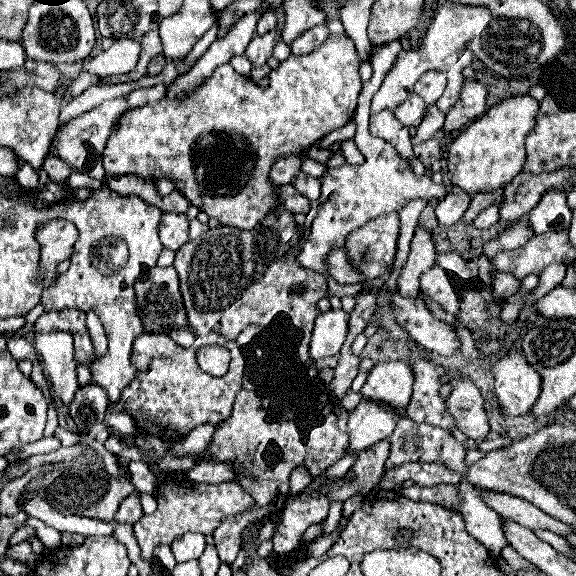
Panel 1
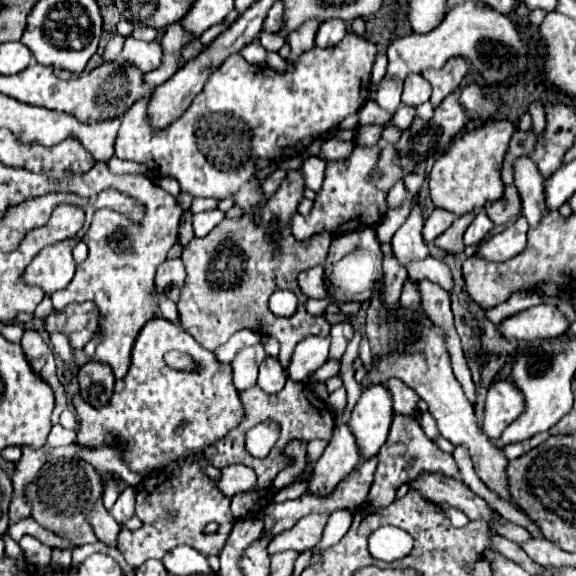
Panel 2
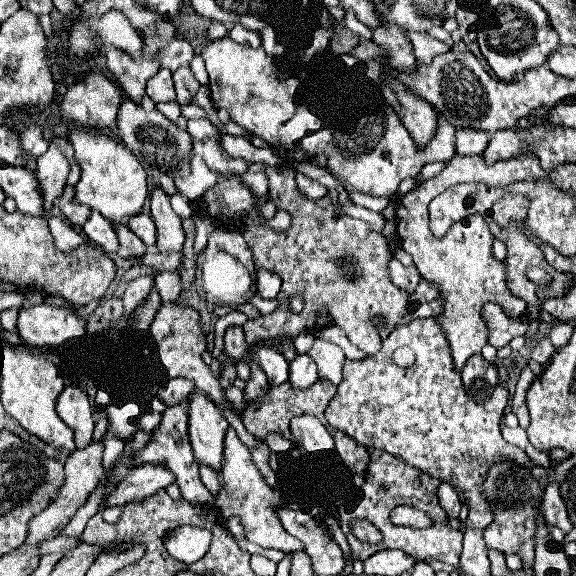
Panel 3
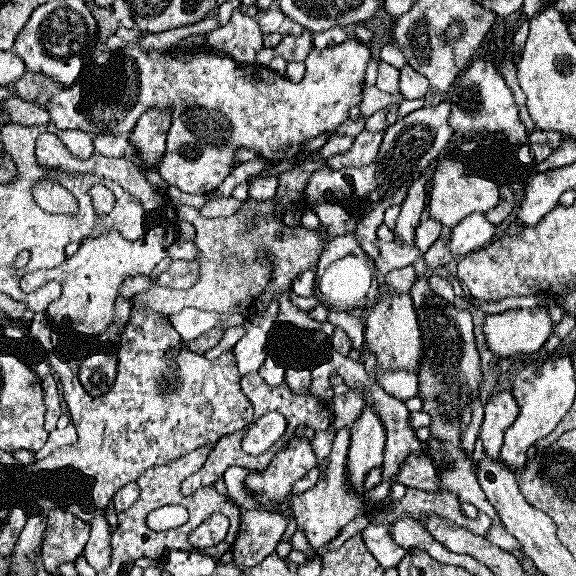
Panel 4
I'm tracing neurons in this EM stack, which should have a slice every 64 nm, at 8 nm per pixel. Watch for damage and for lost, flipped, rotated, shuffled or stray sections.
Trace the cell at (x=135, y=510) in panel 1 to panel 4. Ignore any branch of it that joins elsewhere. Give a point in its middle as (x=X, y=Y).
(x=126, y=497)

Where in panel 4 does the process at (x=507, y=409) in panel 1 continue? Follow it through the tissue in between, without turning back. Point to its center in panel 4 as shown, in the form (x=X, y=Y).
(x=502, y=412)

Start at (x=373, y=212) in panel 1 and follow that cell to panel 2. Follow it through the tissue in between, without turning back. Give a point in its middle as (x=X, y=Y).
(x=348, y=198)

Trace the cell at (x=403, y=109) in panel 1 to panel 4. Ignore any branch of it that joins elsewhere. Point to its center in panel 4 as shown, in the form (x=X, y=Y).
(x=412, y=86)

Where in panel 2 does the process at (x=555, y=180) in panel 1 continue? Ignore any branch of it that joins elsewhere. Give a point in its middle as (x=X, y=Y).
(x=506, y=210)

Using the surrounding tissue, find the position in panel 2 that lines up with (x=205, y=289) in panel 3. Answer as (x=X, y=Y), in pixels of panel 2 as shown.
(x=370, y=289)

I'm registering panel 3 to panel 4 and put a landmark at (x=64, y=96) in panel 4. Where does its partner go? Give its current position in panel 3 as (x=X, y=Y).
(x=511, y=96)

